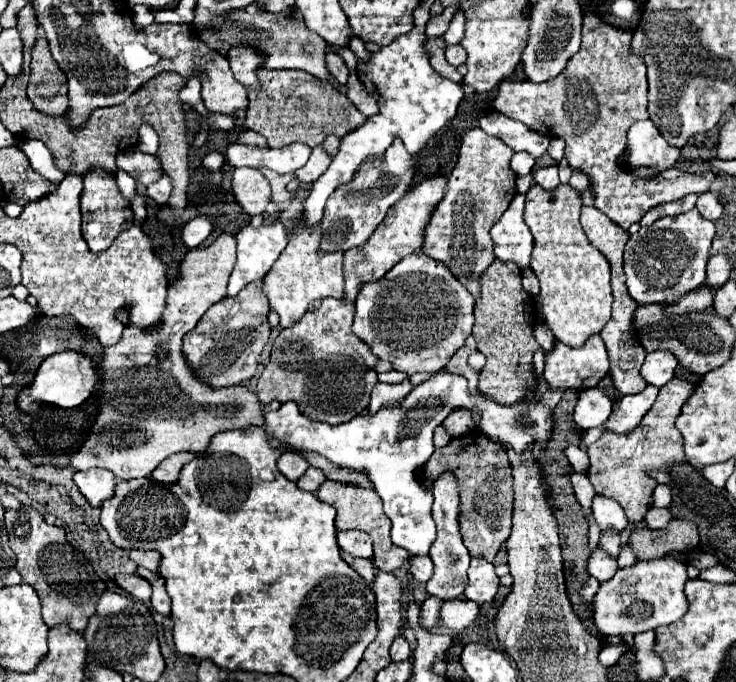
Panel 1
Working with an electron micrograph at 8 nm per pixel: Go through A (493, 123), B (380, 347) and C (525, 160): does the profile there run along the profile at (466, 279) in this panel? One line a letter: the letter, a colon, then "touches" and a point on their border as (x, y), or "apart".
A: touches (496, 137)
B: touches (451, 273)
C: touches (510, 167)

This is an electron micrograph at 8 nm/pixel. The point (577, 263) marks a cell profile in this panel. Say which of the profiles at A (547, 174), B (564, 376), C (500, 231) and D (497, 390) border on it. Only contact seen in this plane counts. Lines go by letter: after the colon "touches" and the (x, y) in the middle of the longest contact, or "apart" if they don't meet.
A: touches (545, 189)
B: touches (579, 346)
C: touches (529, 229)
D: touches (536, 307)

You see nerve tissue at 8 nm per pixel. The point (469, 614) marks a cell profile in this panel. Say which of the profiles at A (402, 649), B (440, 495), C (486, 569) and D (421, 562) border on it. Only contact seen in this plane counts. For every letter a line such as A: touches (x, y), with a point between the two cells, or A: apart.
A: apart
B: touches (453, 598)
C: touches (472, 599)
D: apart

